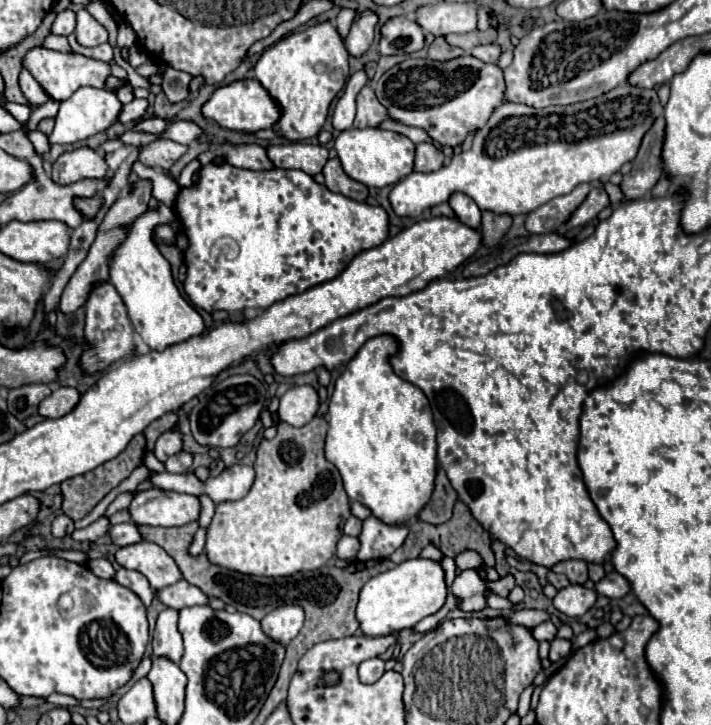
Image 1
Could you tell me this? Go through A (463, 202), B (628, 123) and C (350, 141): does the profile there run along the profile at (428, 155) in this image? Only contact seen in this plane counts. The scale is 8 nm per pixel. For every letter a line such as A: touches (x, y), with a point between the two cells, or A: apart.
A: apart
B: touches (430, 171)
C: touches (414, 157)

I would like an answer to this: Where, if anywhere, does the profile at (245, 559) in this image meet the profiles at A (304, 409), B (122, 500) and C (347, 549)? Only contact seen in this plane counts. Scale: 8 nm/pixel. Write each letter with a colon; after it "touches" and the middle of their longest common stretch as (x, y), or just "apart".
A: touches (295, 425)
B: apart
C: touches (335, 546)

